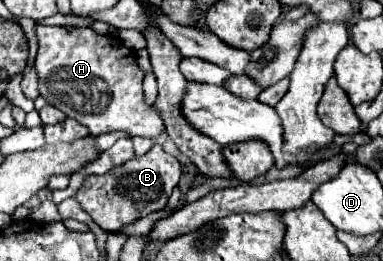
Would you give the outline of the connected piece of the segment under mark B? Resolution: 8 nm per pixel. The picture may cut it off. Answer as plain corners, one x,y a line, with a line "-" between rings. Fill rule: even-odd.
155,145
147,155
133,157
127,163
119,165
115,171
105,175
89,177
83,187
77,191
75,199
79,205
93,217
93,221
107,233
117,233
125,225
135,223
141,215
161,211
167,205
167,199
173,187
179,183
181,165
179,161

